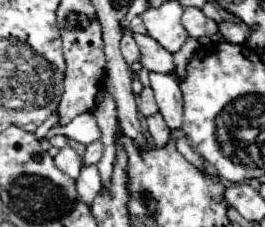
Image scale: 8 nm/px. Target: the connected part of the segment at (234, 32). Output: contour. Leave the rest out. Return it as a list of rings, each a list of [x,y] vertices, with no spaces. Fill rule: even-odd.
[[[223,22],[219,26],[221,34],[225,36],[225,40],[229,40],[231,44],[243,44],[247,40],[247,32],[239,26],[239,24],[233,24],[233,22]]]

